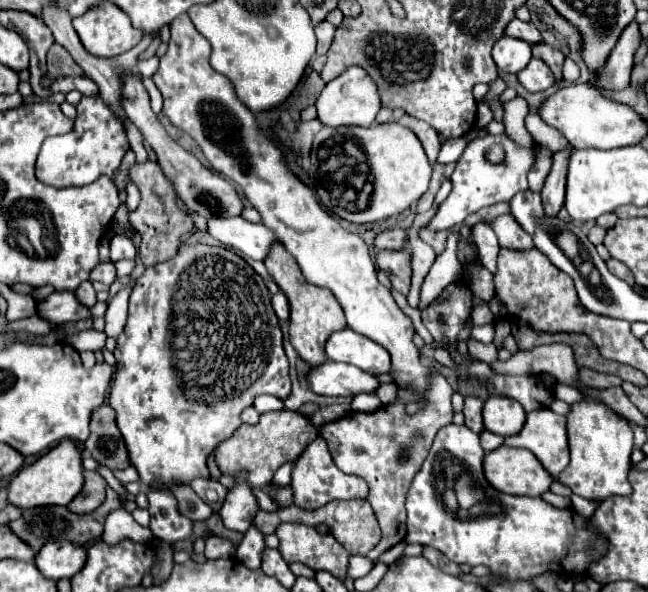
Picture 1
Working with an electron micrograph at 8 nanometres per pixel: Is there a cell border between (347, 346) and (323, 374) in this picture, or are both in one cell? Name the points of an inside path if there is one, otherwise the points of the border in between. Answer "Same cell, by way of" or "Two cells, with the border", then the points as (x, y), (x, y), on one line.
Two cells, with the border (327, 360), (355, 365), (357, 368), (363, 369), (366, 373), (371, 373), (372, 375), (376, 376)

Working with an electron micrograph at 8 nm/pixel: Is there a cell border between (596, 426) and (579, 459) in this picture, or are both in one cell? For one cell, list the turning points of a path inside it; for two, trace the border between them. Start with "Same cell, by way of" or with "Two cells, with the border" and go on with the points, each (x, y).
Same cell, by way of (586, 464)

